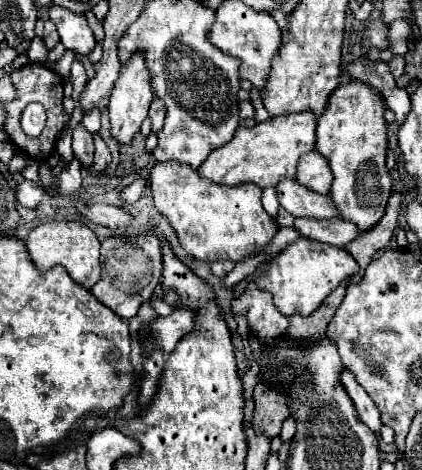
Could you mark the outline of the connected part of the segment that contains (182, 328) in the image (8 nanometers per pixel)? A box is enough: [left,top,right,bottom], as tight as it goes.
[151,306,197,352]

